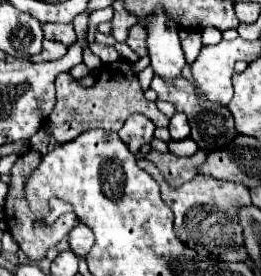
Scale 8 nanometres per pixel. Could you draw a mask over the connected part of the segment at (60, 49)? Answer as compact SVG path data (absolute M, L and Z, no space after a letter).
M44 40L42 42L42 52L32 56L30 60L32 62L46 62L46 60L60 60L64 54L66 54L66 46L64 44L58 44L58 42L52 42L52 40Z

